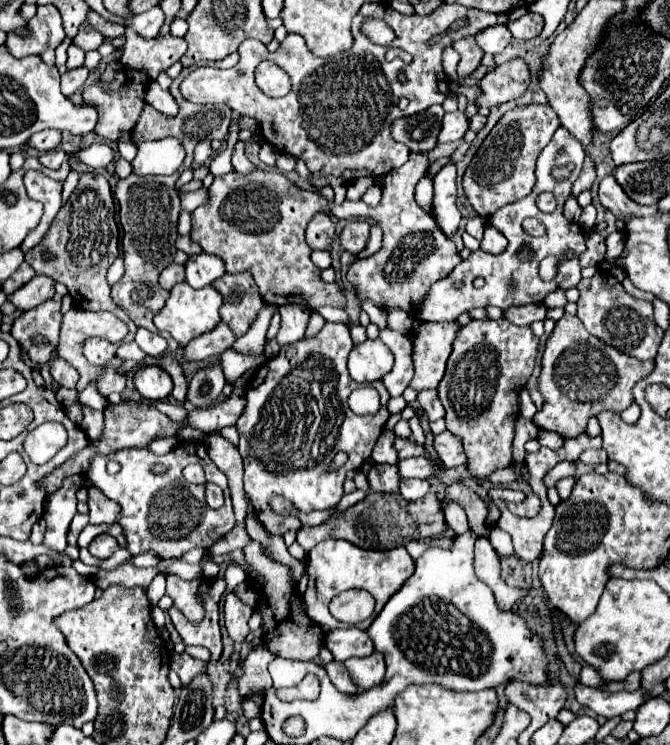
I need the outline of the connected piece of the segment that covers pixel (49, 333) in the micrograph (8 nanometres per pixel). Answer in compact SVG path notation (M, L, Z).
M46 301L26 313L22 313L12 325L12 337L28 351L38 363L48 363L52 351L58 345L60 331L60 303Z

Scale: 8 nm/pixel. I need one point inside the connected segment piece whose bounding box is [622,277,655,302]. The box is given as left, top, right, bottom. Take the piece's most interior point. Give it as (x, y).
(627, 284)

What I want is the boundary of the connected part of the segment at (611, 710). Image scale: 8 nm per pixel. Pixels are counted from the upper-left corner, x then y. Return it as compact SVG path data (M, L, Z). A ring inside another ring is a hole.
M574 685L574 695L580 705L588 705L598 715L604 715L610 719L626 711L638 709L644 699L644 689L638 689L634 693L604 693L592 687Z

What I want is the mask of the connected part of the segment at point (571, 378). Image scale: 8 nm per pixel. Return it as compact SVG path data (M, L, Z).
M564 313L564 317L556 323L556 327L546 343L546 351L542 357L542 373L538 377L538 391L544 397L544 405L542 405L540 413L536 413L532 417L532 423L540 429L556 431L562 437L576 437L586 431L586 423L590 417L594 417L602 411L622 413L632 403L632 387L640 379L644 379L648 373L652 373L652 369L654 369L654 359L640 361L640 359L634 359L634 357L602 343L600 339L592 337L584 329L582 321L576 315Z

